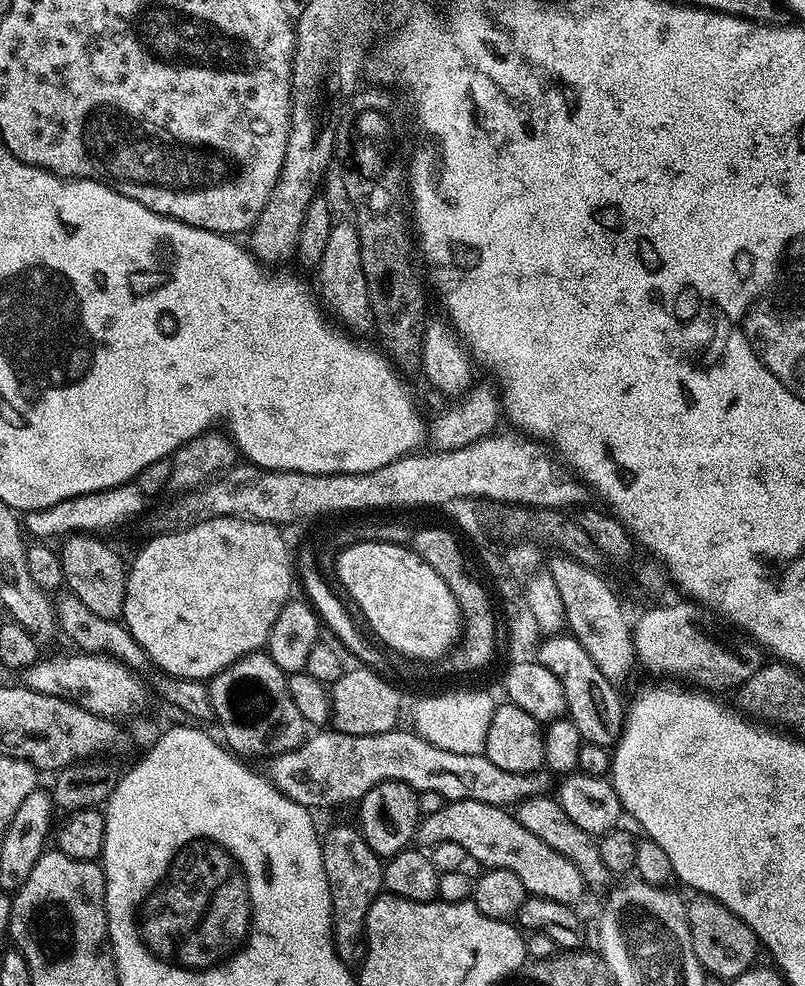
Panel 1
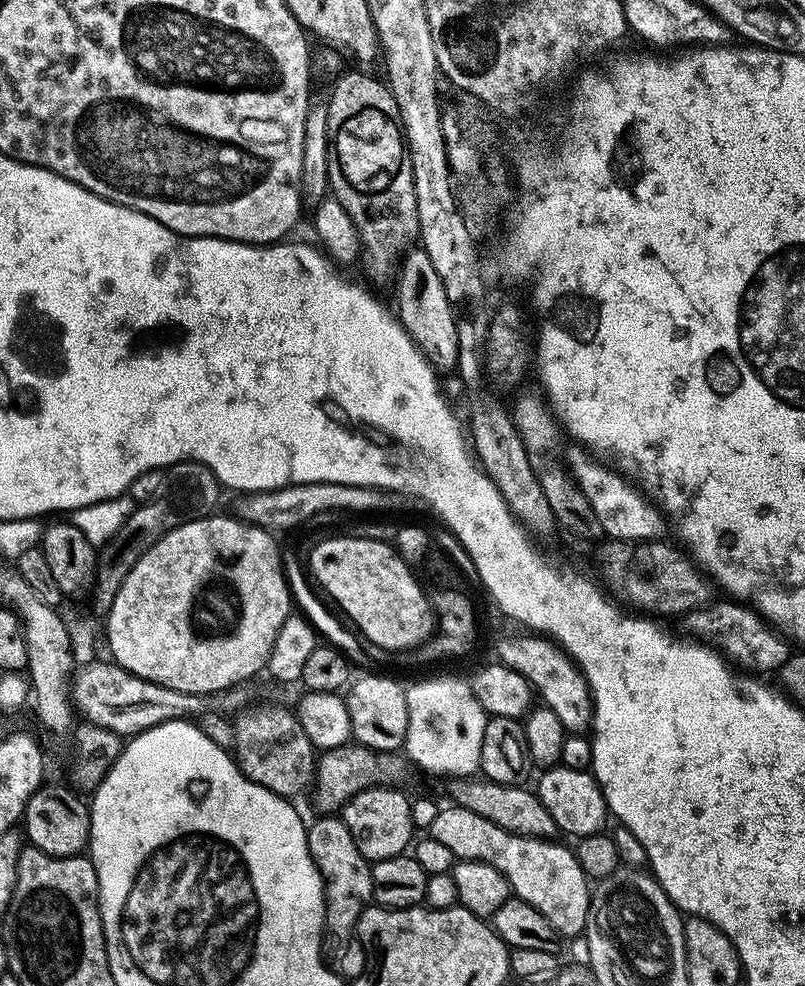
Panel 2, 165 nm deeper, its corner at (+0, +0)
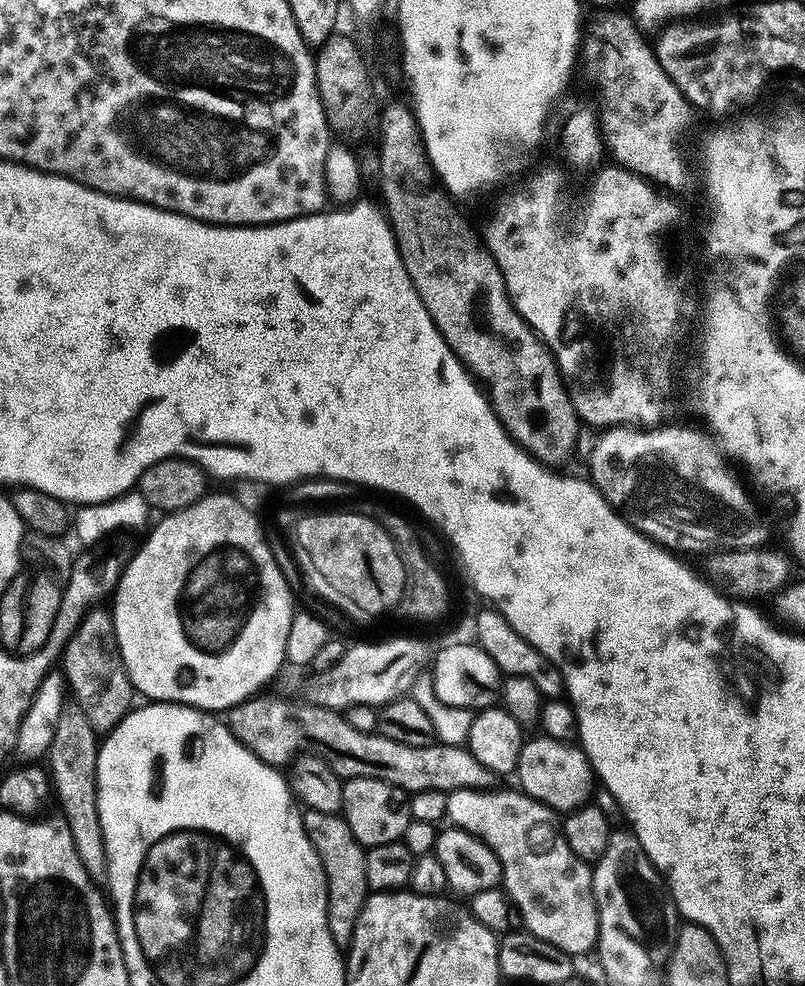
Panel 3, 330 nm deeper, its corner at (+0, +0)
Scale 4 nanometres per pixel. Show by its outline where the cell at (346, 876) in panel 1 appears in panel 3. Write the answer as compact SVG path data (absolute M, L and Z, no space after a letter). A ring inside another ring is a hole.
M309 808L303 813L303 818L306 834L326 874L330 934L338 947L347 950L354 938L354 926L358 922L358 914L362 914L362 906L368 901L370 895L366 882L366 858L364 857L366 849L358 842L358 838L354 838L343 815Z

